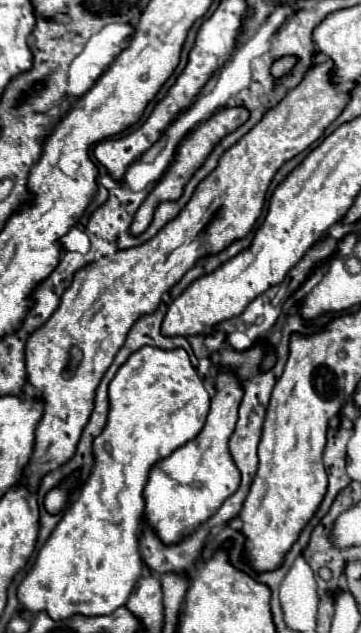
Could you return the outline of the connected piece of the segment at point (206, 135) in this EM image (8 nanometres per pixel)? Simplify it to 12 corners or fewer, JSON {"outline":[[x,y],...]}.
{"outline":[[243,107],[219,109],[179,141],[165,175],[139,207],[131,233],[149,227],[225,135],[247,121]]}

